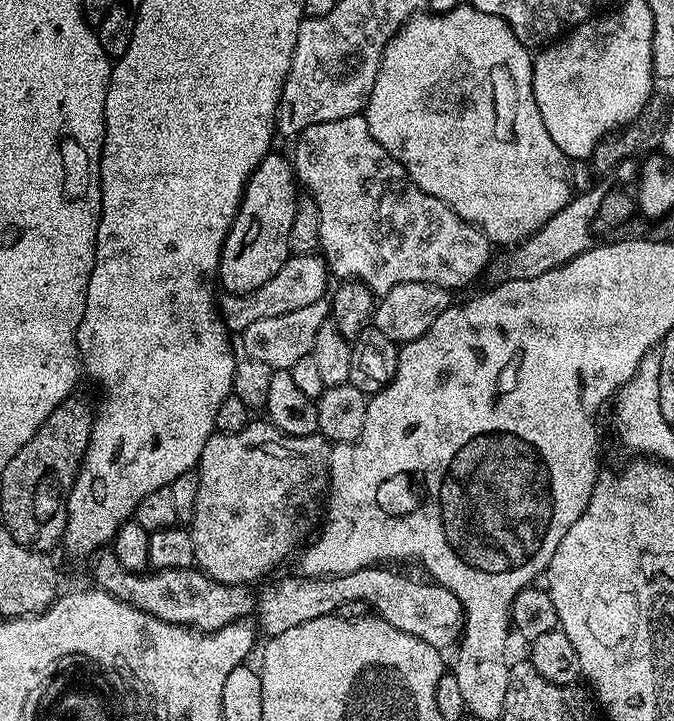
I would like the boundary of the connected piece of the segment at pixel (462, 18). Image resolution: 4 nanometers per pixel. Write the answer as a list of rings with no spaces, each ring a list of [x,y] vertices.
[[[459,6],[449,12],[432,12],[417,14],[402,25],[395,36],[389,40],[380,59],[380,69],[376,80],[368,91],[367,101],[362,109],[370,134],[381,144],[397,162],[404,165],[408,177],[426,194],[446,202],[461,216],[467,224],[475,224],[493,245],[509,244],[529,237],[542,227],[558,210],[567,206],[574,195],[572,188],[572,172],[568,169],[569,157],[565,156],[558,146],[554,146],[554,138],[546,134],[546,125],[542,122],[542,114],[538,114],[538,102],[534,102],[534,86],[532,85],[533,53],[514,34],[514,30],[502,18],[494,14],[484,14],[482,10],[471,6]]]

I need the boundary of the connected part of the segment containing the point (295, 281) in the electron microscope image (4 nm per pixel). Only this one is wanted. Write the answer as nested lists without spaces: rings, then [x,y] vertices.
[[[292,254],[282,266],[282,270],[278,270],[278,274],[270,278],[270,282],[258,286],[258,290],[221,295],[218,311],[229,333],[242,334],[246,326],[250,326],[250,322],[262,322],[262,318],[278,318],[278,314],[290,314],[290,310],[302,310],[302,306],[310,306],[310,302],[325,299],[329,291],[328,280],[330,281],[330,273],[323,255]]]

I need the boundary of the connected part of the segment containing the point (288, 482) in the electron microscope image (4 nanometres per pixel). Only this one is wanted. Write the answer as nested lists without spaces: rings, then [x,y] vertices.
[[[249,422],[247,426],[237,432],[222,432],[210,437],[200,455],[198,465],[198,475],[200,478],[198,502],[196,503],[196,509],[192,515],[192,523],[190,525],[192,541],[194,542],[195,567],[205,572],[211,580],[216,580],[220,584],[251,585],[253,583],[252,580],[262,579],[267,572],[274,571],[283,560],[290,559],[292,555],[293,559],[301,545],[309,539],[308,531],[315,524],[317,527],[318,517],[321,515],[322,505],[326,500],[325,493],[328,491],[328,462],[331,458],[332,448],[329,441],[325,440],[323,436],[319,434],[315,436],[287,436],[285,432],[280,432],[273,424],[267,422],[261,422],[261,424]]]

